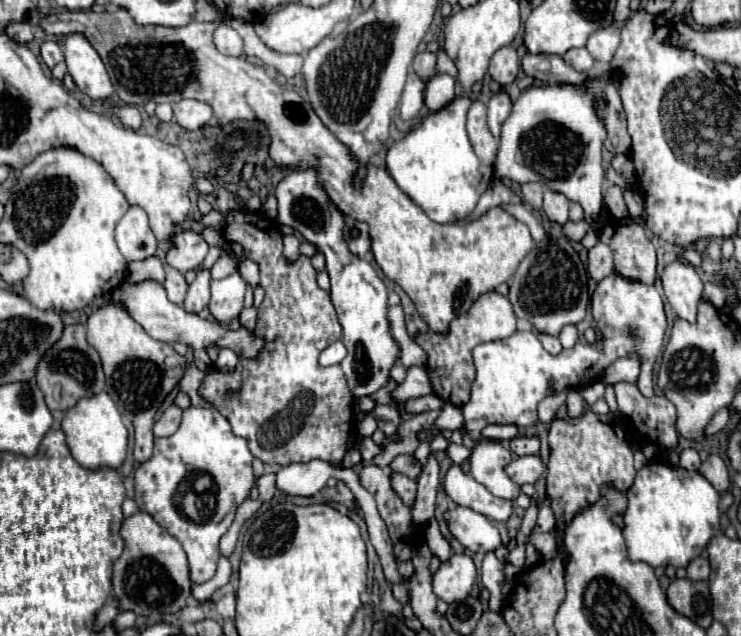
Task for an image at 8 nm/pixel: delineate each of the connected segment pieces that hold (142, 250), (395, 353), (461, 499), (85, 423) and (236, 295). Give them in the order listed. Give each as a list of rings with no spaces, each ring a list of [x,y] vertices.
[[[129,207],[115,229],[115,241],[127,261],[141,261],[153,257],[157,239],[149,229],[147,215],[141,207]]]
[[[315,167],[305,171],[293,169],[279,181],[275,195],[279,201],[279,223],[299,231],[325,255],[325,271],[331,279],[331,301],[343,329],[341,341],[347,347],[347,357],[341,361],[347,387],[353,397],[373,395],[387,385],[391,379],[391,367],[399,361],[401,353],[387,319],[387,287],[371,263],[349,251],[347,241],[343,239],[345,215],[333,205],[321,187],[319,171]]]
[[[453,465],[445,475],[445,491],[461,507],[469,507],[487,519],[507,521],[513,513],[513,501],[491,495],[481,483],[477,483],[471,475],[463,473],[457,465]]]
[[[99,393],[91,399],[81,399],[65,413],[61,429],[67,437],[67,447],[73,459],[85,469],[117,469],[127,455],[127,429],[121,421],[121,413],[107,393]]]
[[[237,271],[225,279],[211,281],[211,303],[209,303],[211,315],[223,325],[237,319],[243,309],[243,295],[245,281]]]

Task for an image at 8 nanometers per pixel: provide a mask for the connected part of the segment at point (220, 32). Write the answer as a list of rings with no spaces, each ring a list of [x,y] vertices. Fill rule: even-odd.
[[[221,25],[215,31],[215,45],[221,53],[225,55],[233,55],[233,57],[241,57],[243,55],[243,39],[241,35],[229,27],[229,25]]]

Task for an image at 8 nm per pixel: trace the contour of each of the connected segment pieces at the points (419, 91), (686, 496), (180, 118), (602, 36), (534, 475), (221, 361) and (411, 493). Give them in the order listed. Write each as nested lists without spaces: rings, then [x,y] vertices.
[[[411,73],[407,77],[407,83],[405,83],[405,89],[401,95],[401,103],[399,103],[399,117],[403,121],[411,121],[413,117],[419,115],[419,111],[423,107],[425,85],[427,83],[417,73]]]
[[[663,459],[647,461],[627,489],[627,509],[623,513],[623,537],[627,545],[627,555],[631,561],[643,561],[651,567],[687,567],[695,557],[701,557],[709,539],[719,531],[719,493],[715,487],[699,473],[685,471],[675,463]]]
[[[183,99],[173,105],[173,111],[175,111],[175,121],[183,129],[189,129],[189,131],[201,129],[203,125],[207,125],[213,119],[211,107],[197,99]]]
[[[615,25],[595,31],[587,41],[587,51],[593,55],[595,61],[603,63],[609,63],[613,59],[617,47],[619,47],[619,29]]]
[[[519,457],[517,461],[511,463],[511,467],[507,467],[507,475],[517,483],[517,485],[523,485],[523,483],[535,483],[545,471],[545,463],[543,459],[525,459],[525,457]]]
[[[221,349],[219,351],[219,359],[217,359],[217,369],[219,371],[233,371],[233,367],[237,365],[237,355],[231,349]]]
[[[393,473],[393,475],[391,475],[391,487],[393,487],[393,491],[403,499],[403,503],[405,503],[407,507],[413,505],[415,493],[417,493],[417,481],[413,481],[413,479],[409,479],[409,477],[401,475],[401,473]]]

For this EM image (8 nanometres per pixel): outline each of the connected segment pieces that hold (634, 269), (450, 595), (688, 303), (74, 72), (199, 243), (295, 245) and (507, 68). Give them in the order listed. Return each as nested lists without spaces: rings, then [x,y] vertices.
[[[619,223],[613,229],[609,247],[615,259],[615,271],[627,279],[641,281],[647,285],[655,283],[657,257],[655,247],[647,239],[641,223]]]
[[[453,553],[433,575],[433,593],[445,603],[455,603],[471,593],[477,579],[475,563],[469,555]]]
[[[675,261],[665,267],[663,289],[673,311],[685,321],[697,321],[697,305],[703,299],[703,281],[697,271],[683,261]]]
[[[67,35],[63,53],[67,71],[83,93],[97,101],[105,101],[113,93],[113,85],[99,53],[83,35]]]
[[[179,231],[173,237],[173,245],[169,247],[167,263],[171,267],[179,269],[181,273],[187,273],[205,259],[207,251],[209,251],[209,245],[205,243],[205,239],[199,233]]]
[[[285,235],[283,237],[283,245],[285,245],[285,257],[289,261],[293,261],[297,255],[299,255],[299,239],[295,235]]]
[[[501,47],[489,65],[489,75],[499,85],[511,85],[519,73],[519,55],[513,47]]]

